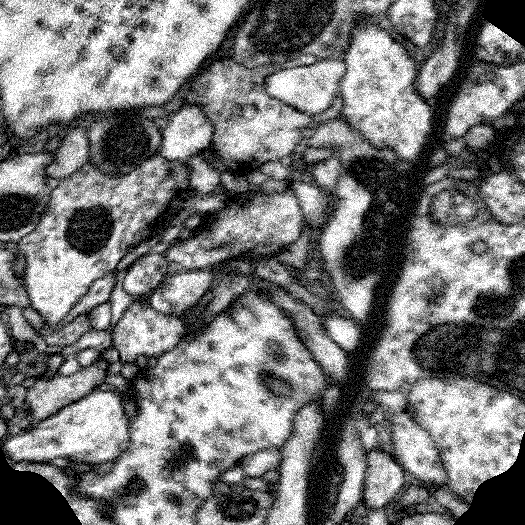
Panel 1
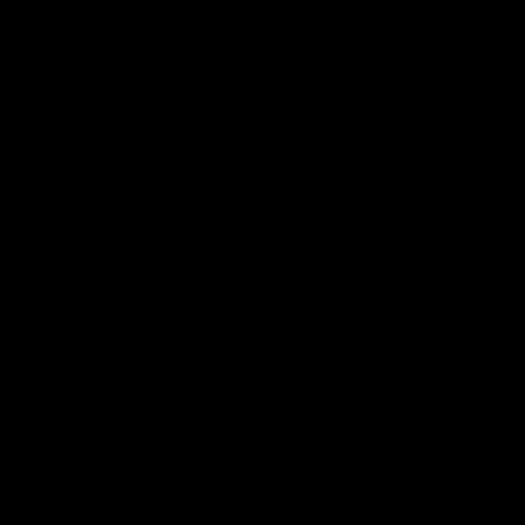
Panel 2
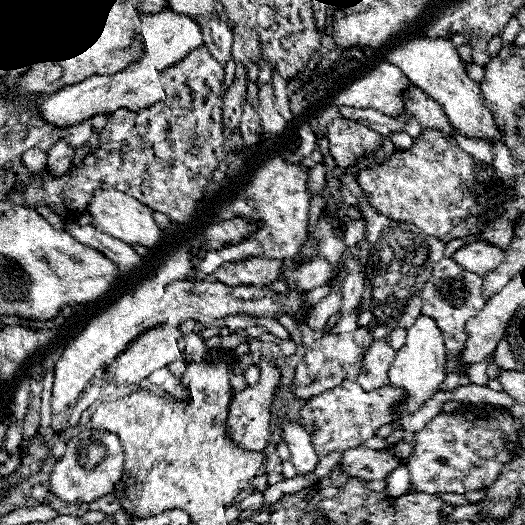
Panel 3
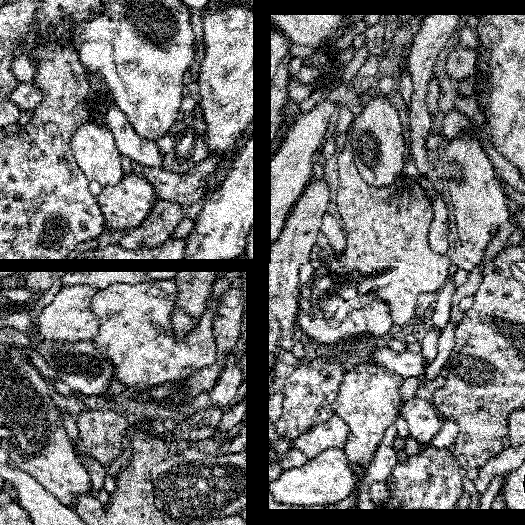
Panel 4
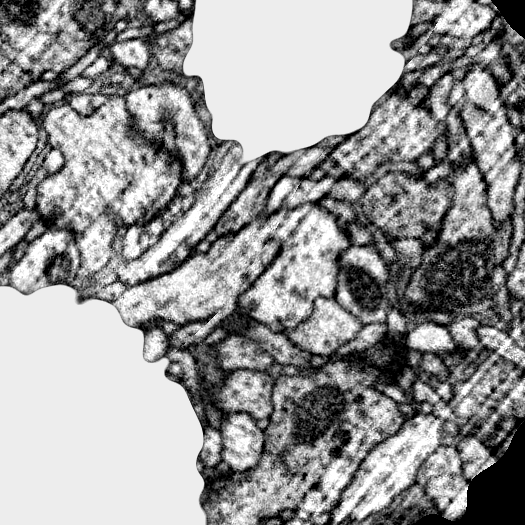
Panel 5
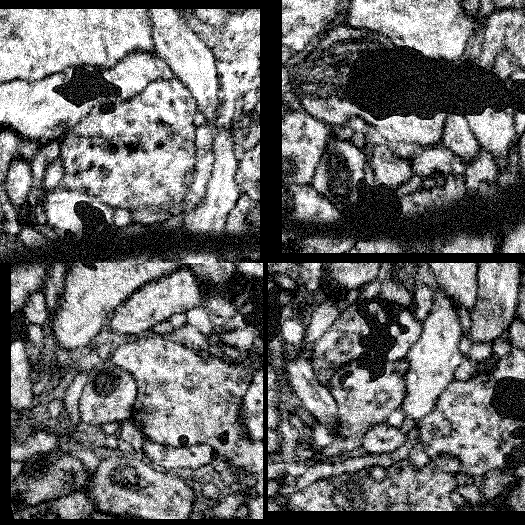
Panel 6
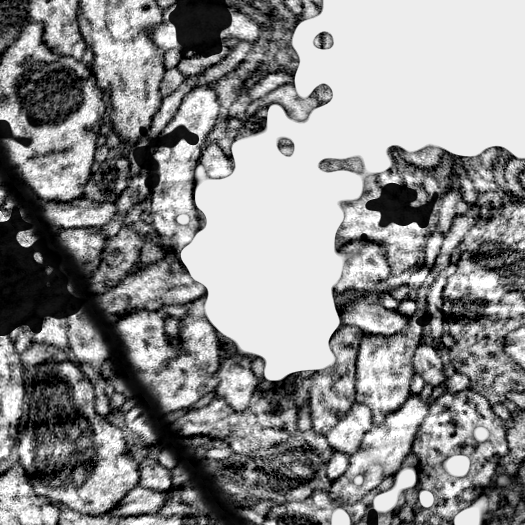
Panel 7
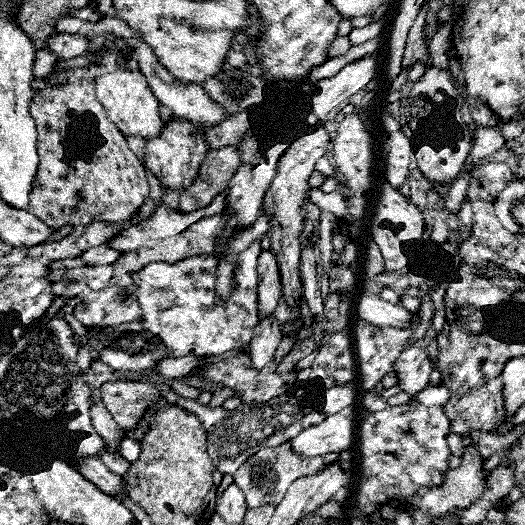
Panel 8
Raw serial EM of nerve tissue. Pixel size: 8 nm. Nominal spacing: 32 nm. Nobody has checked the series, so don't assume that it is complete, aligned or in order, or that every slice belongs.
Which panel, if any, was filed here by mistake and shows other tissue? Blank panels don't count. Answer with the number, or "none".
1

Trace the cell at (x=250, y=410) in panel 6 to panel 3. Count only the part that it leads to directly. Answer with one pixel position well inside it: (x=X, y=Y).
(x=248, y=419)

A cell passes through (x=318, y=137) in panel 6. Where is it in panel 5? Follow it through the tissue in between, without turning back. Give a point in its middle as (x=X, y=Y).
(x=331, y=326)

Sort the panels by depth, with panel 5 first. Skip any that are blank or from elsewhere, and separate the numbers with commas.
5, 4, 3, 8, 7, 6

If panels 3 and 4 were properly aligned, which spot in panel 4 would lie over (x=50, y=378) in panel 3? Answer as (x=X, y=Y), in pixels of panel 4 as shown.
(x=309, y=103)

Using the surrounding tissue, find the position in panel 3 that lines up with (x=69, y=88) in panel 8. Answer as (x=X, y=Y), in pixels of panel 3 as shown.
(x=100, y=158)

